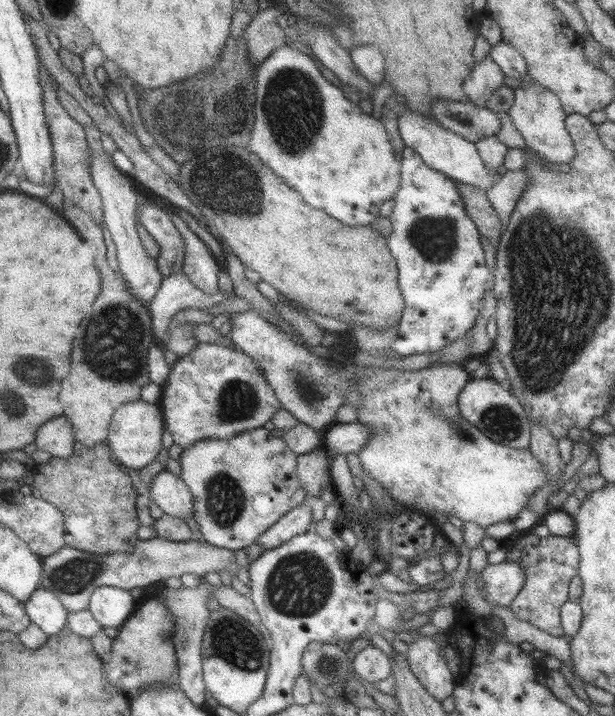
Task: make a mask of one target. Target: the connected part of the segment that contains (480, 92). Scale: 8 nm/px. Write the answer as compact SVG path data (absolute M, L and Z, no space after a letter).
M485 55L481 61L473 65L469 76L461 84L463 93L467 95L467 102L473 103L476 107L485 106L485 99L502 85L503 75L491 57Z

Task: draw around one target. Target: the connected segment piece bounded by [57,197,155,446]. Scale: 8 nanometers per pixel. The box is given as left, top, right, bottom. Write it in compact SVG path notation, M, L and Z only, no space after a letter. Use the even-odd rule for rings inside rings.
M63 197L63 216L75 226L77 234L93 244L97 250L93 250L95 254L95 268L99 270L99 278L101 278L101 292L97 294L95 302L93 302L93 310L81 320L79 324L79 332L77 338L73 340L73 350L71 350L71 368L69 368L69 376L61 382L61 392L59 392L59 402L62 406L62 416L65 416L71 422L72 434L74 440L81 442L83 446L93 446L97 442L106 440L108 434L109 421L113 411L117 406L125 402L133 402L139 399L139 392L142 386L149 384L147 356L148 348L155 338L151 329L151 316L148 308L143 306L141 302L135 301L134 297L128 292L123 278L117 277L107 266L105 262L105 248L103 248L103 238L101 238L101 228L95 225L95 222L82 211L79 211L75 204L71 204L67 198ZM121 334L121 348L115 348L115 336Z

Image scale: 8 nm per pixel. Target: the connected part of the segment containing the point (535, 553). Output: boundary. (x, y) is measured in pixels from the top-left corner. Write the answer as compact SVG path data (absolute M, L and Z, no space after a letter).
M535 533L521 536L512 548L519 549L523 557L515 563L523 569L525 580L521 590L511 601L510 609L515 618L529 622L534 628L550 636L563 637L560 623L560 606L568 600L568 584L578 572L578 548L569 536L538 537Z

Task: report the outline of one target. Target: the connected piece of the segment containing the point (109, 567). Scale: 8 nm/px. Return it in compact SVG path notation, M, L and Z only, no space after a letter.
M154 537L137 541L129 552L114 552L107 554L91 554L63 545L53 554L41 558L41 578L38 586L49 590L67 613L85 610L91 593L99 586L110 586L121 590L140 588L147 592L152 590L155 582L164 582L170 576L195 574L202 576L206 572L227 570L231 576L236 576L245 586L249 586L249 575L246 567L237 568L235 551L196 540L173 540Z

